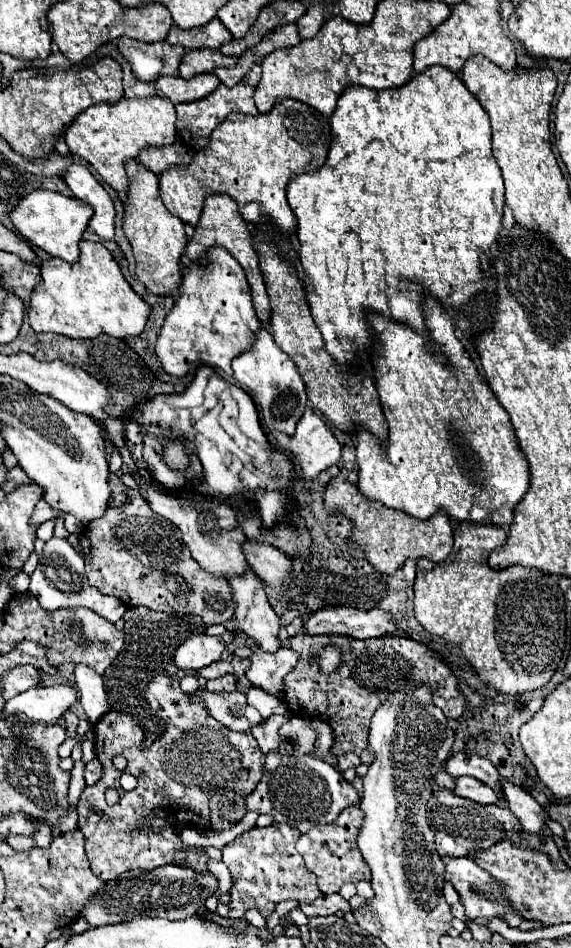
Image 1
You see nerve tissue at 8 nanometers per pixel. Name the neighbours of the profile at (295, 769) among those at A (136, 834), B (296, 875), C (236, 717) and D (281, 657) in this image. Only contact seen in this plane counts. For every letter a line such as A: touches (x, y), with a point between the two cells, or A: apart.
A: touches (259, 779)
B: touches (290, 825)
C: apart
D: apart

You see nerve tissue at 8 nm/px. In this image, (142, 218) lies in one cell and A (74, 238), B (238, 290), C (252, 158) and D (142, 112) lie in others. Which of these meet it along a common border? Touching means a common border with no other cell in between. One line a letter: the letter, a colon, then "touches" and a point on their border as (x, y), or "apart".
A: apart
B: touches (181, 282)
C: touches (165, 205)
D: touches (126, 173)

